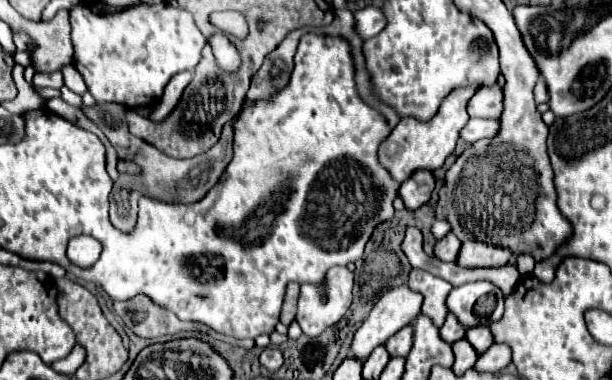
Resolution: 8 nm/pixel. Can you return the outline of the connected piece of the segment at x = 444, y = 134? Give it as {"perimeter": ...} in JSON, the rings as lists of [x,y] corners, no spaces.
{"perimeter":[[[470,85],[470,87],[460,87],[456,91],[452,91],[444,103],[440,105],[440,111],[428,121],[428,123],[420,123],[416,119],[402,119],[394,131],[384,139],[384,143],[378,147],[378,159],[382,161],[382,167],[386,167],[386,171],[390,171],[390,177],[398,183],[404,183],[414,171],[418,169],[440,169],[446,161],[446,157],[454,151],[456,141],[458,141],[458,133],[460,129],[466,125],[468,121],[468,113],[466,113],[466,103],[468,99],[476,93],[478,85]]]}

